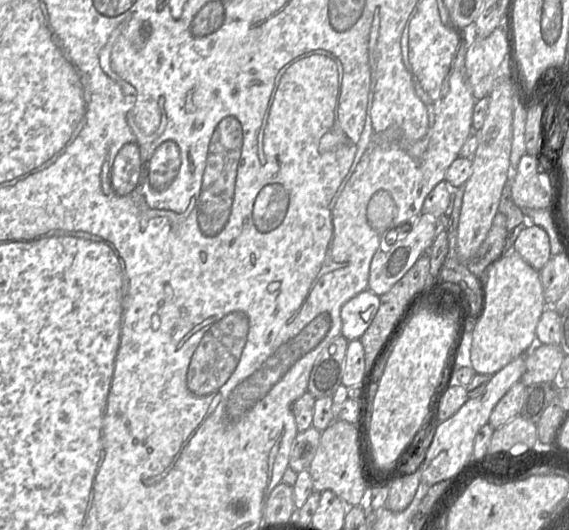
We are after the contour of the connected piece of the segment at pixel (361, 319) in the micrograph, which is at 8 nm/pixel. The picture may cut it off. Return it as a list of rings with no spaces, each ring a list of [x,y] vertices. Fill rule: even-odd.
[[[369,289],[347,301],[341,308],[341,335],[348,341],[359,339],[375,317],[380,296]]]

